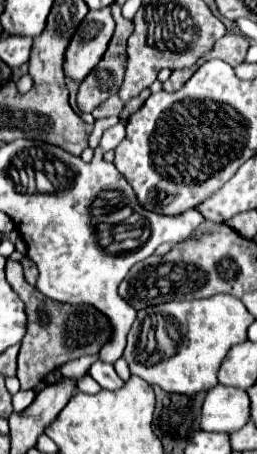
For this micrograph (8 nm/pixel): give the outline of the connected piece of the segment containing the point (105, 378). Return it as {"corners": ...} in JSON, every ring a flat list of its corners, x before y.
{"corners":[[95,361,89,369,89,375,103,387,103,389,119,389,123,385,123,379,115,373,111,363]]}

